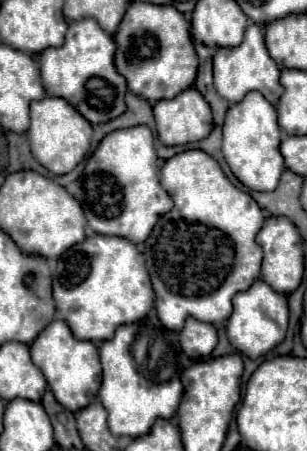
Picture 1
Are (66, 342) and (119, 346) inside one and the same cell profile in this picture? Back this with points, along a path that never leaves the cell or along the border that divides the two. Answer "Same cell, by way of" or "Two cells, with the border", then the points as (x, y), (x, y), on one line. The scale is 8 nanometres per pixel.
Two cells, with the border (97, 399), (97, 394), (99, 393), (102, 384), (103, 373), (99, 358), (98, 343)

